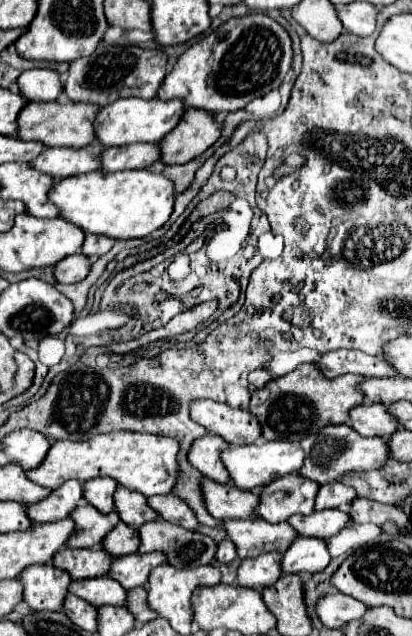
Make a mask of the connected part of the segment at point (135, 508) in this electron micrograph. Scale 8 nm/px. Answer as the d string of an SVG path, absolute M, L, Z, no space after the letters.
M128 488L116 490L114 506L116 506L116 512L120 514L122 522L126 522L132 528L134 526L140 528L146 522L158 520L156 512L152 512L152 508L148 508L148 498L140 496L136 492L128 492Z

